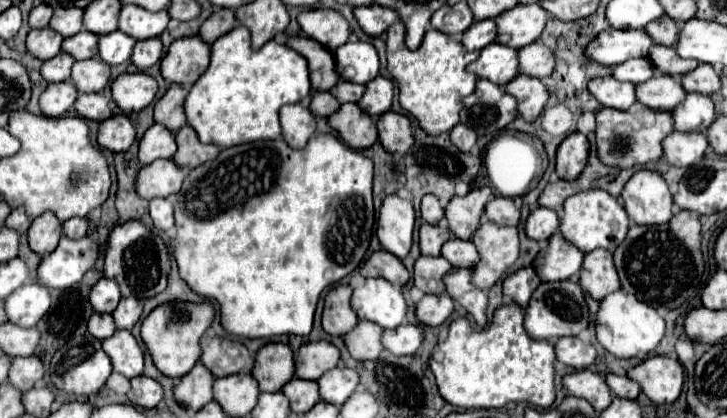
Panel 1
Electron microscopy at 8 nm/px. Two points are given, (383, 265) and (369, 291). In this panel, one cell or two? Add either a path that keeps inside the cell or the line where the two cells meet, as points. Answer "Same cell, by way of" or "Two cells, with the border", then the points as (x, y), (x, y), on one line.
Two cells, with the border (364, 278), (382, 277), (387, 279), (387, 281), (393, 283), (393, 285), (402, 288)

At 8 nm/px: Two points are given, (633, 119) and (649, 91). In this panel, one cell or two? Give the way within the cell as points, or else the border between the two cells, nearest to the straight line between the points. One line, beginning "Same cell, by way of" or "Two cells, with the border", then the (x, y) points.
Two cells, with the border (637, 102), (642, 103), (643, 105), (645, 105), (645, 107), (649, 107), (649, 109), (671, 112)

